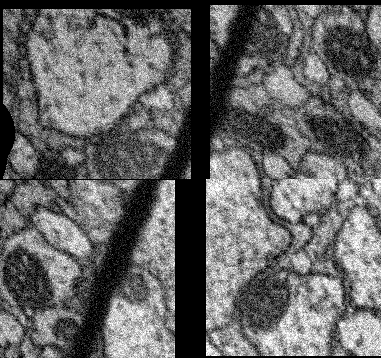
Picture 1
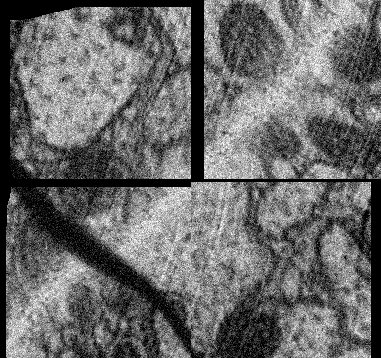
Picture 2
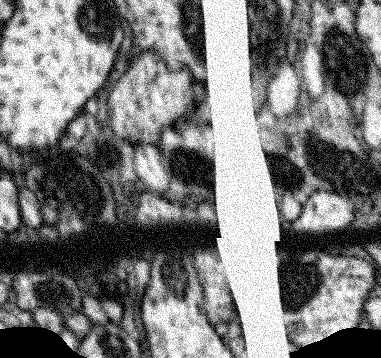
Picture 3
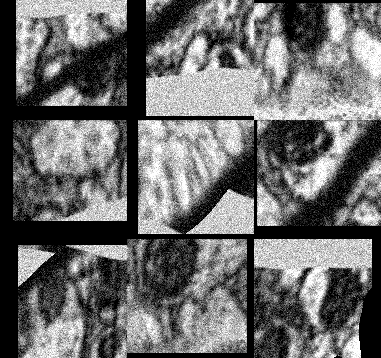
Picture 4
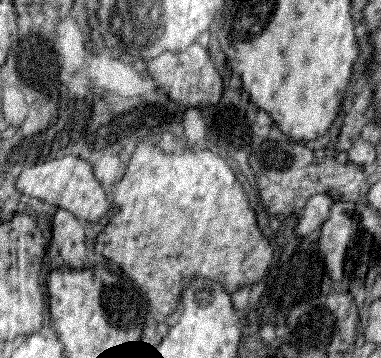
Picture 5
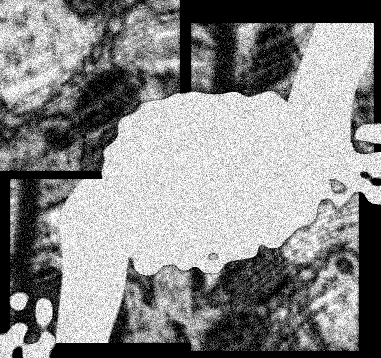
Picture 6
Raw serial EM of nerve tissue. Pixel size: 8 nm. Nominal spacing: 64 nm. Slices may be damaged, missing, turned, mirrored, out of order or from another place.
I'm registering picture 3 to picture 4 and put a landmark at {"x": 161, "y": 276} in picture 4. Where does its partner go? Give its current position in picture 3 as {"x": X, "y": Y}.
{"x": 259, "y": 27}

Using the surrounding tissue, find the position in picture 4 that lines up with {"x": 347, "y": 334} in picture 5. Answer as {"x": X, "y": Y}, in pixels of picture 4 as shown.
{"x": 298, "y": 347}

